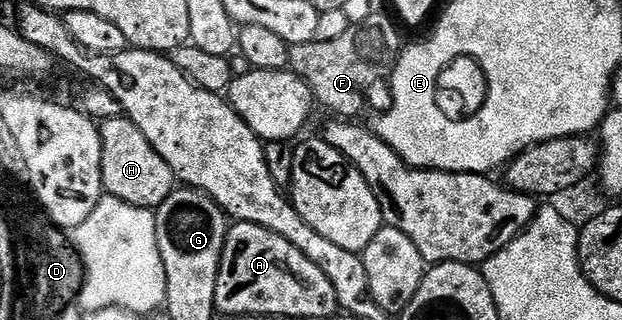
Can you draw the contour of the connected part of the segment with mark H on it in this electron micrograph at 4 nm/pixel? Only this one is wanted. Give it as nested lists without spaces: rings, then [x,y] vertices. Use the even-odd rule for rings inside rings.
[[[124,115],[100,121],[103,146],[103,186],[110,196],[119,198],[131,206],[156,210],[172,194],[175,177],[171,166],[160,157],[143,131]]]

